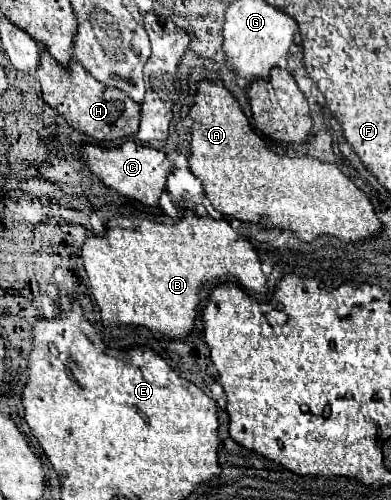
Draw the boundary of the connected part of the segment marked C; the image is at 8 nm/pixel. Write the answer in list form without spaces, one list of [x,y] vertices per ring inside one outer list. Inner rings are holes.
[[[132,140],[124,142],[118,148],[102,148],[98,144],[82,144],[80,146],[80,160],[90,168],[92,174],[96,174],[108,188],[116,190],[118,194],[126,198],[142,200],[146,206],[158,206],[158,198],[162,190],[166,188],[166,178],[172,172],[172,162],[168,156],[156,148],[136,144]]]

